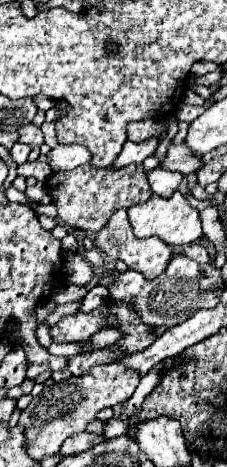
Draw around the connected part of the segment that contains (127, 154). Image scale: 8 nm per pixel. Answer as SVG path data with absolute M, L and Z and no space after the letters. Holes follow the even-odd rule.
M150 138L150 140L144 140L140 144L126 142L120 156L118 156L118 160L114 162L114 166L118 168L118 166L126 166L126 164L142 164L144 158L154 154L156 144L158 144L158 138ZM132 160L138 160L138 162L132 162Z

